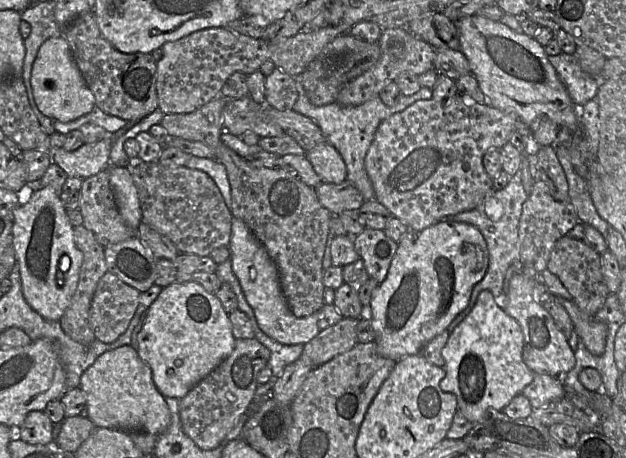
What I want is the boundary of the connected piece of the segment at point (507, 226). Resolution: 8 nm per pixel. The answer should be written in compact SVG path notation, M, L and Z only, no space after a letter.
M520 170L511 176L507 186L502 190L492 189L484 199L472 210L458 213L449 218L451 221L464 222L475 226L484 237L489 263L484 278L477 283L472 291L471 298L466 309L450 324L448 331L453 331L455 327L468 315L474 307L478 295L483 290L489 290L498 304L499 297L503 290L504 278L507 269L515 264L519 254L519 236L518 227L522 213L523 203L528 198L529 193L524 189L522 184L522 175Z

